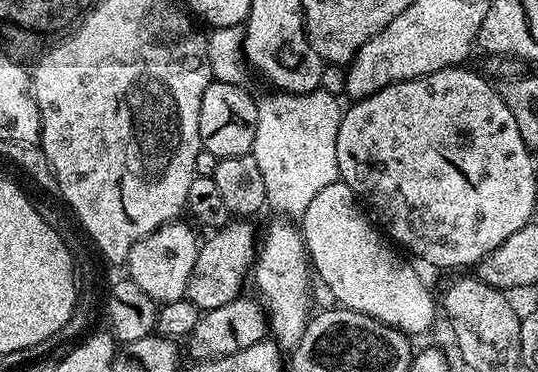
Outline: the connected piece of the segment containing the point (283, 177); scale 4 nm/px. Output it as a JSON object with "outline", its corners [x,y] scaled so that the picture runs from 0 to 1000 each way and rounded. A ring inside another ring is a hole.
{"outline":[[[604,237],[574,250],[502,255],[485,258],[480,272],[474,387],[467,409],[487,454],[502,562],[533,586],[556,586],[580,530],[632,476],[623,376],[638,290]]]}

